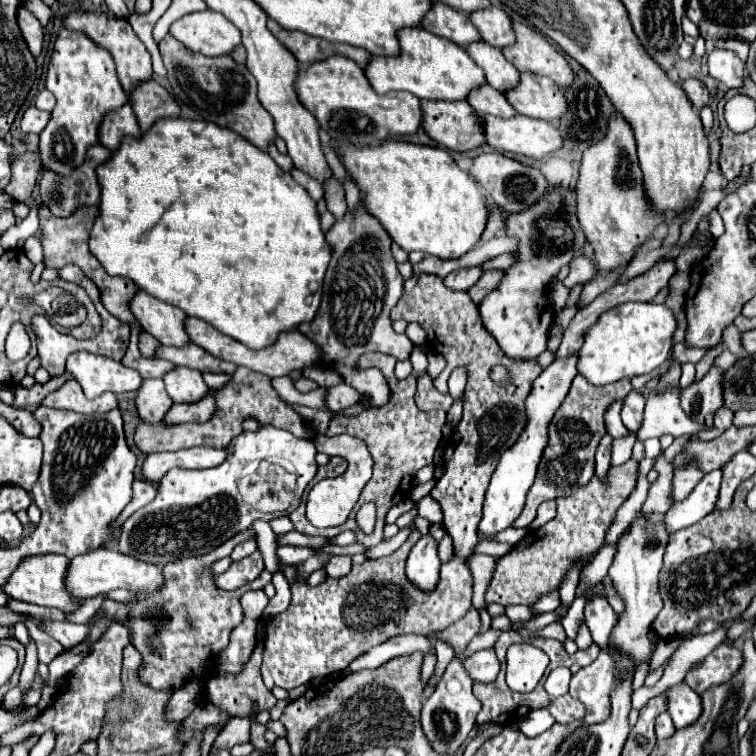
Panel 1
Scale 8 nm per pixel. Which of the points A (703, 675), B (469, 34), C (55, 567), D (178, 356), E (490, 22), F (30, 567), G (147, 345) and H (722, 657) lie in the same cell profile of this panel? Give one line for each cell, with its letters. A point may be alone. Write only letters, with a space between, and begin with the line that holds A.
A H
B
C F
D
E
G

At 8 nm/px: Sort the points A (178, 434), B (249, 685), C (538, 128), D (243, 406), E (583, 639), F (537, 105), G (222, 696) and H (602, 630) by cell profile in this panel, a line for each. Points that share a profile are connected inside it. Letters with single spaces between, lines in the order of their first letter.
A D
B G
C
E
F
H

